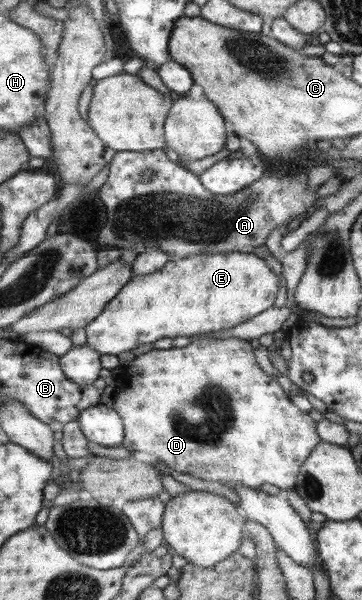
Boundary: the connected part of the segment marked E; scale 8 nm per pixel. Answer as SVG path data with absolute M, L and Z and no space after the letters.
M251 253L200 254L169 260L159 271L133 276L105 310L84 327L86 345L103 355L118 355L163 337L193 337L243 324L266 312L277 297L279 277Z

